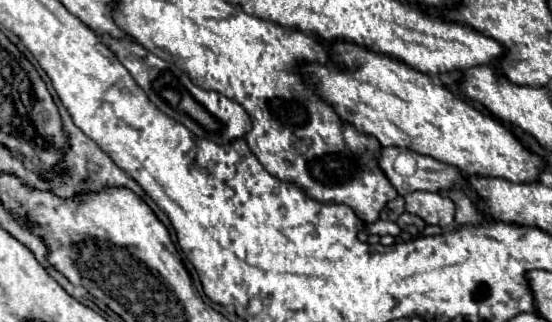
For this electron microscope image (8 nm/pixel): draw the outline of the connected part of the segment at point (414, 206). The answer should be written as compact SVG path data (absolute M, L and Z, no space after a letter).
M412 192L404 196L406 212L420 216L426 224L448 228L454 222L454 202L448 196L432 192Z

